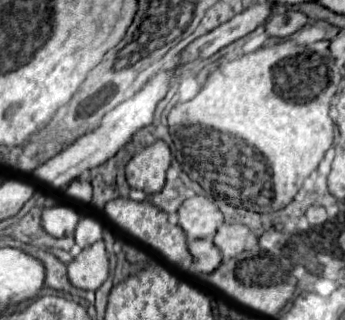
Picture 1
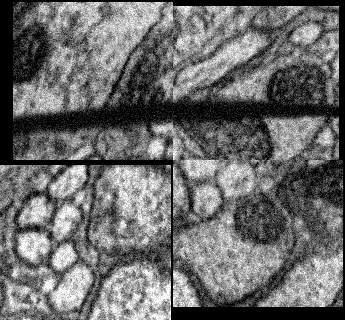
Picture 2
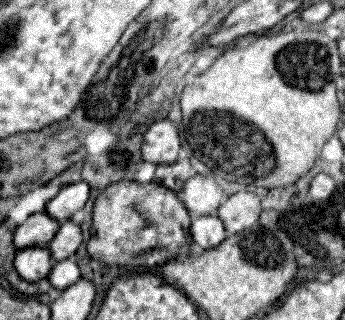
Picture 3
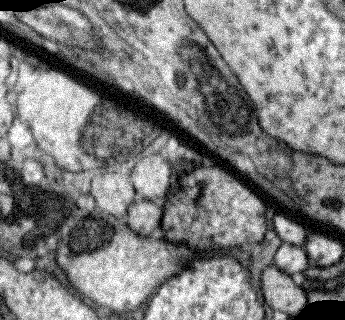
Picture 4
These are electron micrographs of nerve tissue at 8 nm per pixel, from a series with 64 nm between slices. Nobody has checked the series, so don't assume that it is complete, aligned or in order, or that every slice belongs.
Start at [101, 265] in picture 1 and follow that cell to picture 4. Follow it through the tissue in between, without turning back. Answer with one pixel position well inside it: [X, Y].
[279, 292]

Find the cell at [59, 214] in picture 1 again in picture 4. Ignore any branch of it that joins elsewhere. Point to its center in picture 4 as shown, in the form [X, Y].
[324, 248]

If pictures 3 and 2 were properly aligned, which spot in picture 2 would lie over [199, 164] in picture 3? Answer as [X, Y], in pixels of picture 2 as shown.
[190, 142]

